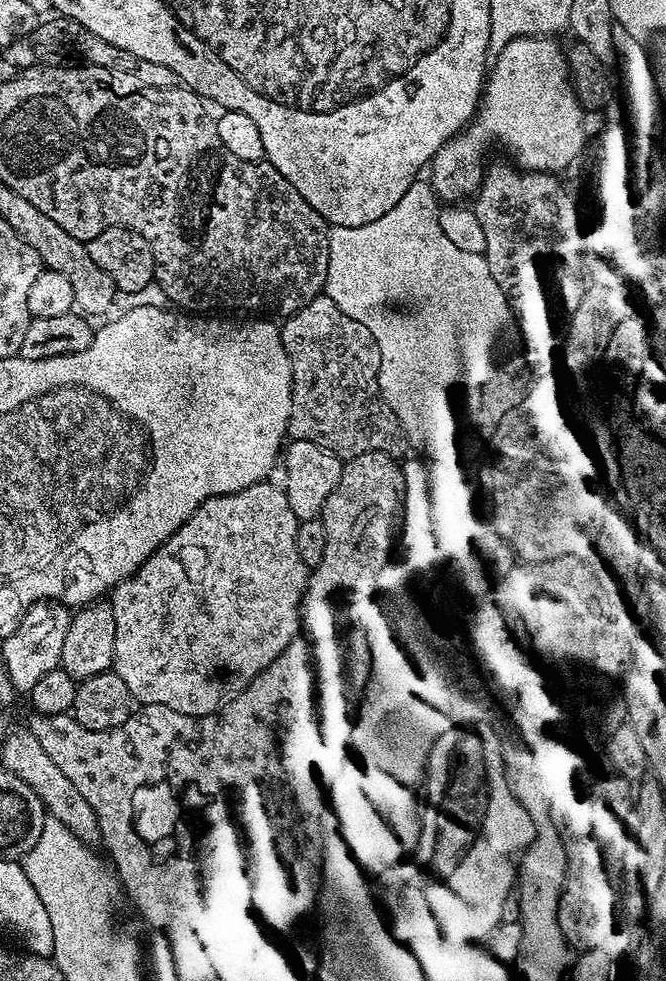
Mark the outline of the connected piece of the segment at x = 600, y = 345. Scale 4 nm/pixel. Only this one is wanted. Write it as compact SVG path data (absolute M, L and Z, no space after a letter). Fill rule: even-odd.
M604 280L601 284L589 283L582 294L582 302L578 302L578 310L569 316L566 331L562 336L562 356L564 364L572 372L584 372L603 361L606 354L606 342L610 342L610 334L614 334L614 326L622 322L622 318L630 318L634 304L628 297L628 288L616 280Z

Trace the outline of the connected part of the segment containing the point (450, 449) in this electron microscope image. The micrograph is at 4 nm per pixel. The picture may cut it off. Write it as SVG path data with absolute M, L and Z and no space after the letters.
M417 178L406 190L406 194L402 194L398 206L394 206L394 210L386 210L386 214L382 214L382 218L357 228L333 227L328 238L328 277L324 283L324 292L335 302L338 310L342 310L350 318L362 322L362 326L366 326L366 330L370 330L380 351L380 393L384 395L387 404L392 407L393 414L400 420L407 443L411 447L413 444L414 447L421 448L425 452L423 455L433 465L456 464L463 452L471 450L472 443L479 436L491 437L498 422L502 422L502 418L506 414L510 414L510 410L514 410L514 406L523 398L526 391L526 379L524 380L519 366L514 361L504 360L501 362L500 368L496 365L496 339L503 334L504 328L513 327L514 324L512 308L508 304L508 295L500 289L498 282L494 282L494 274L490 274L490 266L484 255L458 250L458 247L450 242L449 238L446 238L446 234L439 228L437 213L436 191L433 190L427 179Z

